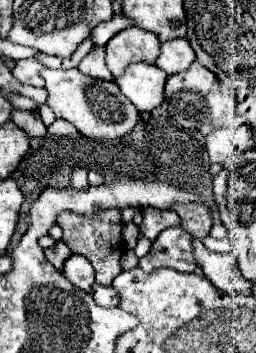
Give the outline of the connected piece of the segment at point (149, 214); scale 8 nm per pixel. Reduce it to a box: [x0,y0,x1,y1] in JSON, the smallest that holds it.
[142,209,180,241]

